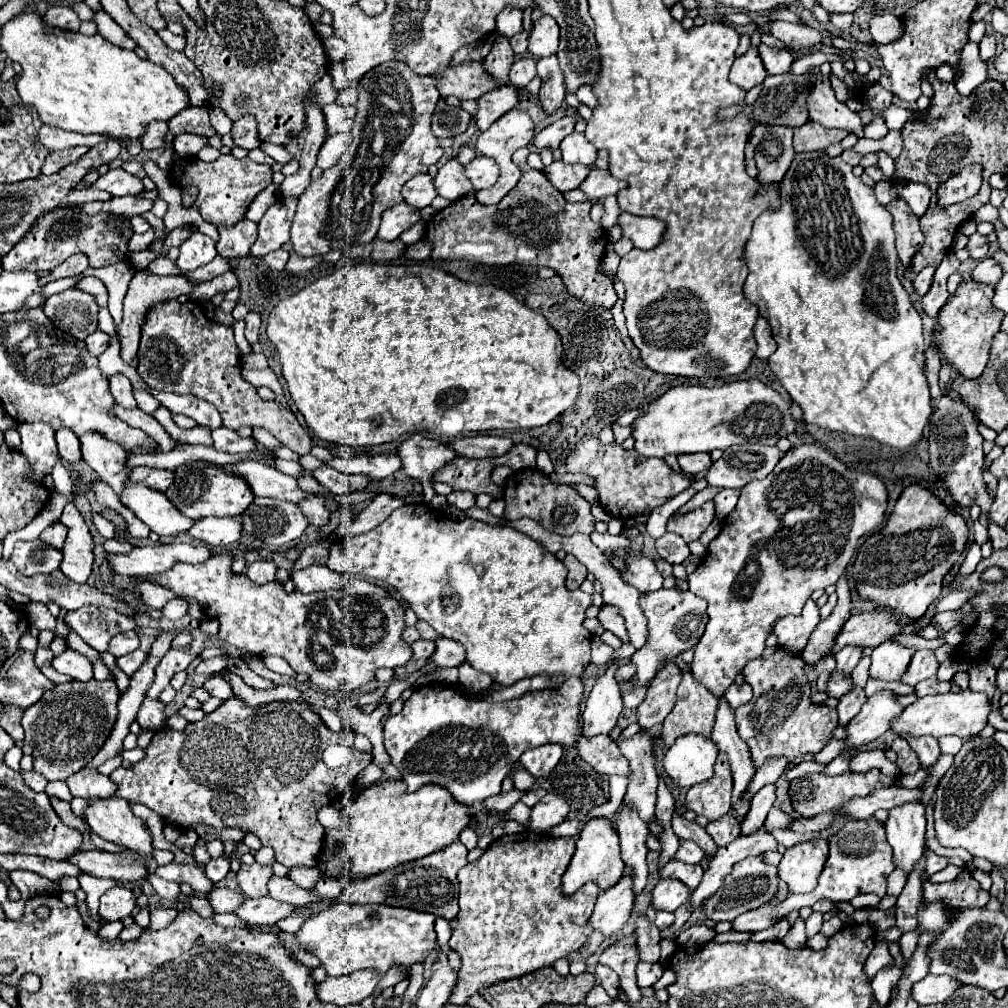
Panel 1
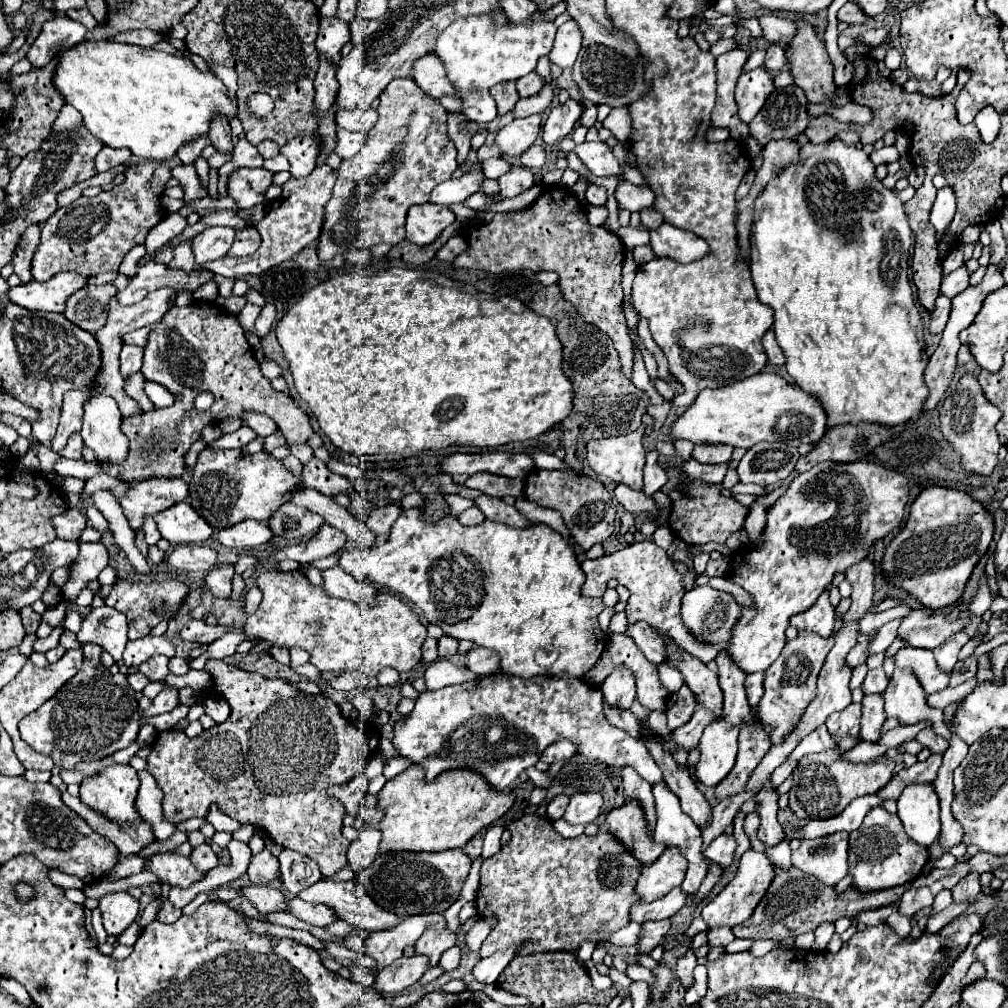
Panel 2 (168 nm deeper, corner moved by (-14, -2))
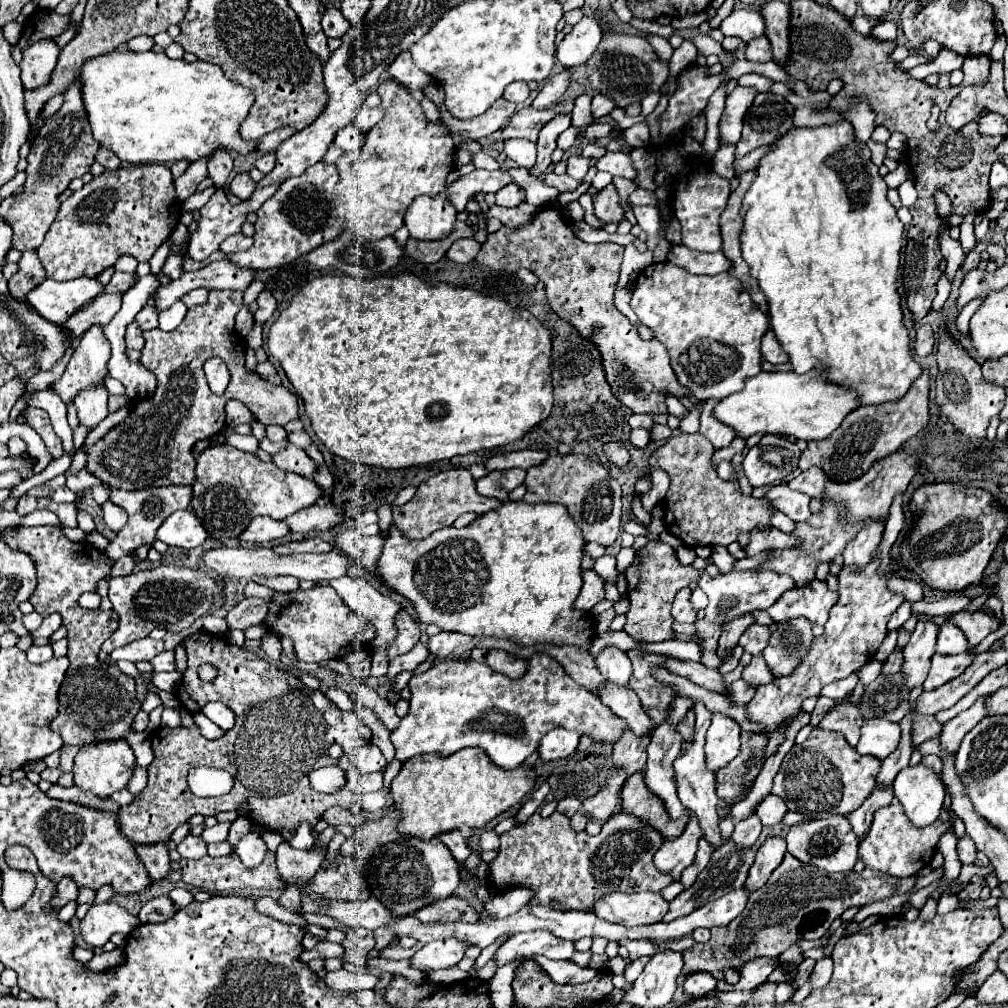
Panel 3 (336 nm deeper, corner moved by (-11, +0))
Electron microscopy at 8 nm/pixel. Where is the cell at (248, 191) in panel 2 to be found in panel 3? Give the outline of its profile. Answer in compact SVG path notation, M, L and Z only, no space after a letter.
M238 173L238 175L232 179L232 183L230 183L230 191L232 191L236 197L240 197L242 201L252 195L252 189L256 189L256 183L250 179L248 173Z

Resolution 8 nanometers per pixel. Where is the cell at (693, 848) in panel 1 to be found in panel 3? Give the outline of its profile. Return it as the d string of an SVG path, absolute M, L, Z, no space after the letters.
M754 813L754 815L750 815L748 819L742 819L736 825L732 841L738 843L738 845L742 845L742 847L750 847L750 845L754 845L758 841L760 833L762 833L762 823L760 823L760 819Z

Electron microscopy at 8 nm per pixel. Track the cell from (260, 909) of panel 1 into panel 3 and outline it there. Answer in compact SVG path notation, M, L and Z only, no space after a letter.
M370 897L366 901L354 901L354 903L346 901L346 903L328 905L326 913L328 913L328 917L332 917L348 927L362 925L370 931L388 925L388 921L392 919L392 911L374 897Z

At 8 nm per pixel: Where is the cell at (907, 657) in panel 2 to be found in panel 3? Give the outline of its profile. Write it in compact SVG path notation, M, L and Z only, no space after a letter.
M964 651L958 655L934 655L932 657L932 667L928 671L928 677L924 681L924 689L936 689L944 683L948 683L950 679L956 679L958 675L964 673L966 667L972 665L972 653Z

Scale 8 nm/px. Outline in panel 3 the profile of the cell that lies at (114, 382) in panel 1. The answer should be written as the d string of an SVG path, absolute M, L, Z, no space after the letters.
M132 321L126 327L126 347L128 349L140 349L144 345L144 337L142 337L142 329Z

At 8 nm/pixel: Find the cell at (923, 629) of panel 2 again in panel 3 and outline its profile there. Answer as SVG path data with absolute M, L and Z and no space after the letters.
M960 611L952 615L948 623L956 623L964 631L970 647L976 647L986 635L994 633L1000 627L1000 619L994 615L988 615L986 611L974 611L974 613Z

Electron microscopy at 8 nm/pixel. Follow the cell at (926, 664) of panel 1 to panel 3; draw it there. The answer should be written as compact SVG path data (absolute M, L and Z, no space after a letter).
M942 625L940 635L938 635L938 645L936 651L942 655L956 655L968 649L968 641L964 633L956 625Z

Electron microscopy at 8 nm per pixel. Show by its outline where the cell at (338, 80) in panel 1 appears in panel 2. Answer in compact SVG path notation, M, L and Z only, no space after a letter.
M341 109L337 113L337 127L347 131L369 131L377 123L377 111L375 109Z

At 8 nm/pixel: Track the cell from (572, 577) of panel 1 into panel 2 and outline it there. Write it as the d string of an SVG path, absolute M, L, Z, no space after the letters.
M651 539L627 545L625 549L611 553L611 555L603 555L599 559L585 559L585 561L581 561L581 569L587 577L581 587L581 593L585 597L601 597L607 589L607 581L617 579L619 585L627 587L630 592L625 609L627 613L631 613L631 615L626 613L629 623L635 623L635 621L649 623L651 627L671 635L671 639L675 639L675 643L679 643L685 651L689 651L703 663L717 657L717 653L719 653L717 647L707 647L703 643L695 643L695 639L691 639L691 635L687 635L687 629L683 627L683 623L679 619L679 599L683 597L685 591L691 589L697 573L695 571L687 571L685 575L677 573L673 569L673 563L669 561L667 553L661 547L657 547Z

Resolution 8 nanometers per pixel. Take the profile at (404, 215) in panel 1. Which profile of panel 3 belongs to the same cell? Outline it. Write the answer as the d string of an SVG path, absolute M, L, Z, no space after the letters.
M446 191L438 193L438 195L424 195L418 197L406 211L404 217L404 225L410 231L410 237L414 239L444 239L454 231L454 221L456 221L456 209L454 205L448 201Z

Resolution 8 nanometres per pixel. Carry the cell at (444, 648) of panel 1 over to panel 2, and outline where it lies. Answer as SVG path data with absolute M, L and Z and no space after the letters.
M485 647L469 649L465 655L465 661L467 661L465 667L479 677L485 677L485 675L499 671L499 655L495 655L495 651L485 649Z

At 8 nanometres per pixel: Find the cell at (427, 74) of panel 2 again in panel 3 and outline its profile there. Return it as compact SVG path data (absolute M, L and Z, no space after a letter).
M402 51L396 57L396 61L388 67L388 75L398 83L408 85L410 89L424 89L432 83L432 77L428 77L428 73L420 73L420 69L416 69L408 51Z

